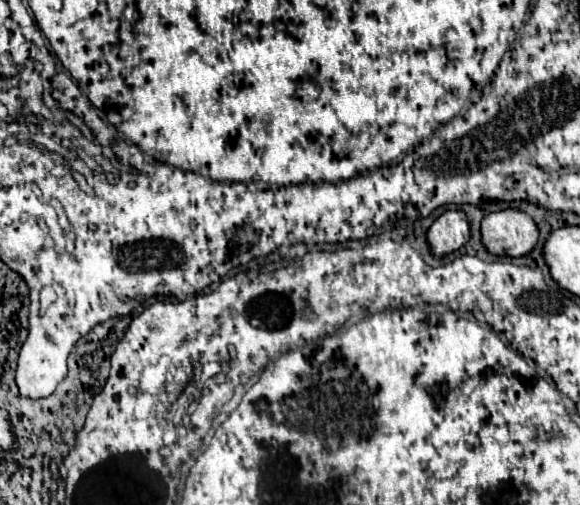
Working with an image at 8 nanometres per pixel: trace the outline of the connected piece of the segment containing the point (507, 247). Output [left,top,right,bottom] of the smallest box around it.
[480,209,538,257]

